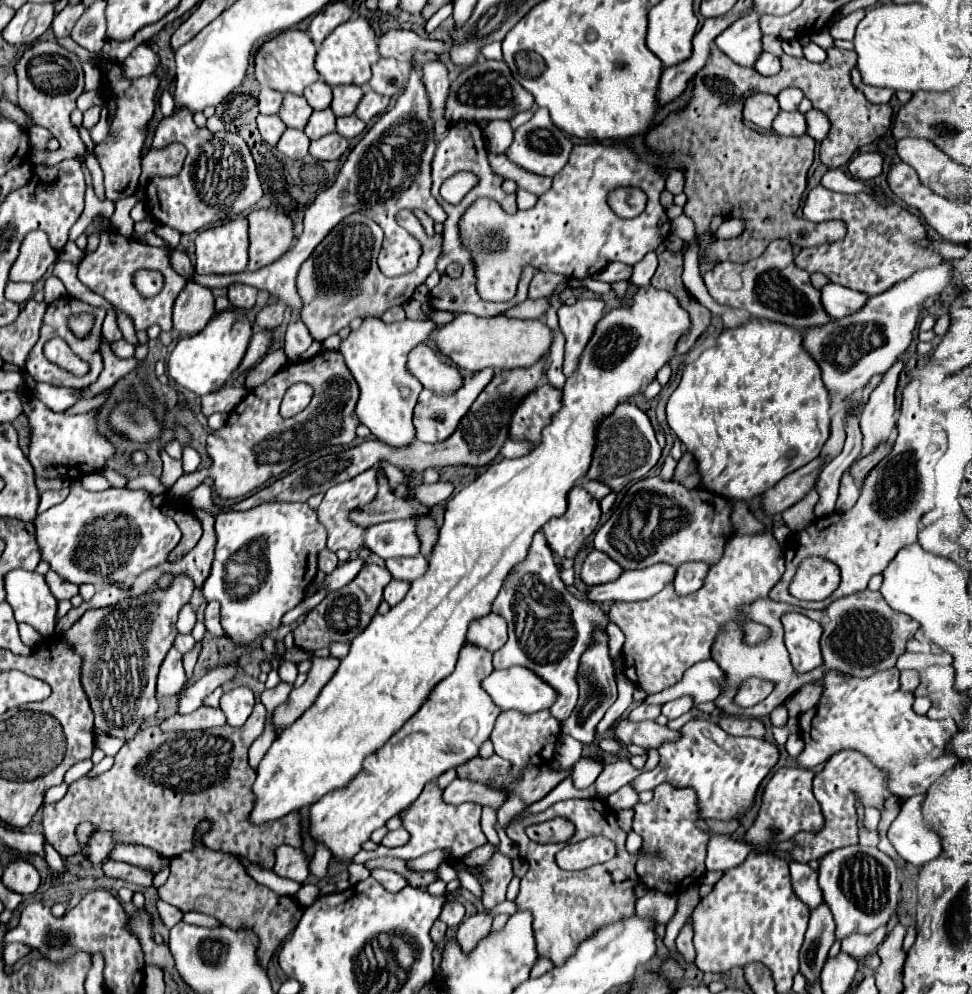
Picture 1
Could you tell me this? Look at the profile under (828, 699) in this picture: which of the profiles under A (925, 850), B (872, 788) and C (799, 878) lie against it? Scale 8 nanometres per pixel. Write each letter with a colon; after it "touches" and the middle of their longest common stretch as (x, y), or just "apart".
A: touches (914, 795)
B: touches (872, 764)
C: apart

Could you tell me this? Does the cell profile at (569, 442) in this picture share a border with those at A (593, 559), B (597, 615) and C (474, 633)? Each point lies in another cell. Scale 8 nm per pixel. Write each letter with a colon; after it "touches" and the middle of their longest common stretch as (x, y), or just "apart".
A: apart
B: touches (514, 568)
C: touches (470, 625)

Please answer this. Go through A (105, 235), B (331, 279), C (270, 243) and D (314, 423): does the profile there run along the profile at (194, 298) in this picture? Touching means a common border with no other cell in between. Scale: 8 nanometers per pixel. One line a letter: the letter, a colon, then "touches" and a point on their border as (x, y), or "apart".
A: touches (174, 303)
B: apart
C: apart
D: apart

